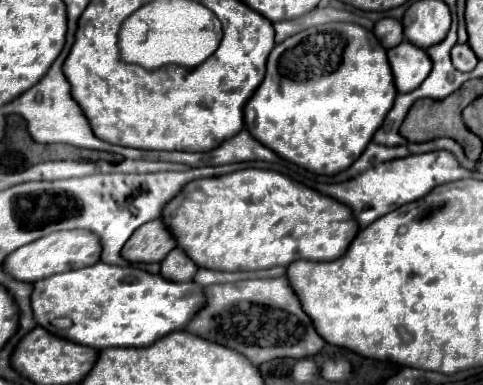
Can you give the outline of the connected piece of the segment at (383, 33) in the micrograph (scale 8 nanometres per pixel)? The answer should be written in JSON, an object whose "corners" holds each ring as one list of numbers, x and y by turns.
{"corners":[[384,18,384,20,376,22,374,34,376,34,376,38,380,40,380,44,382,44,386,50,398,46,398,44,404,40,402,26,400,26,400,22,394,20,394,18]]}

